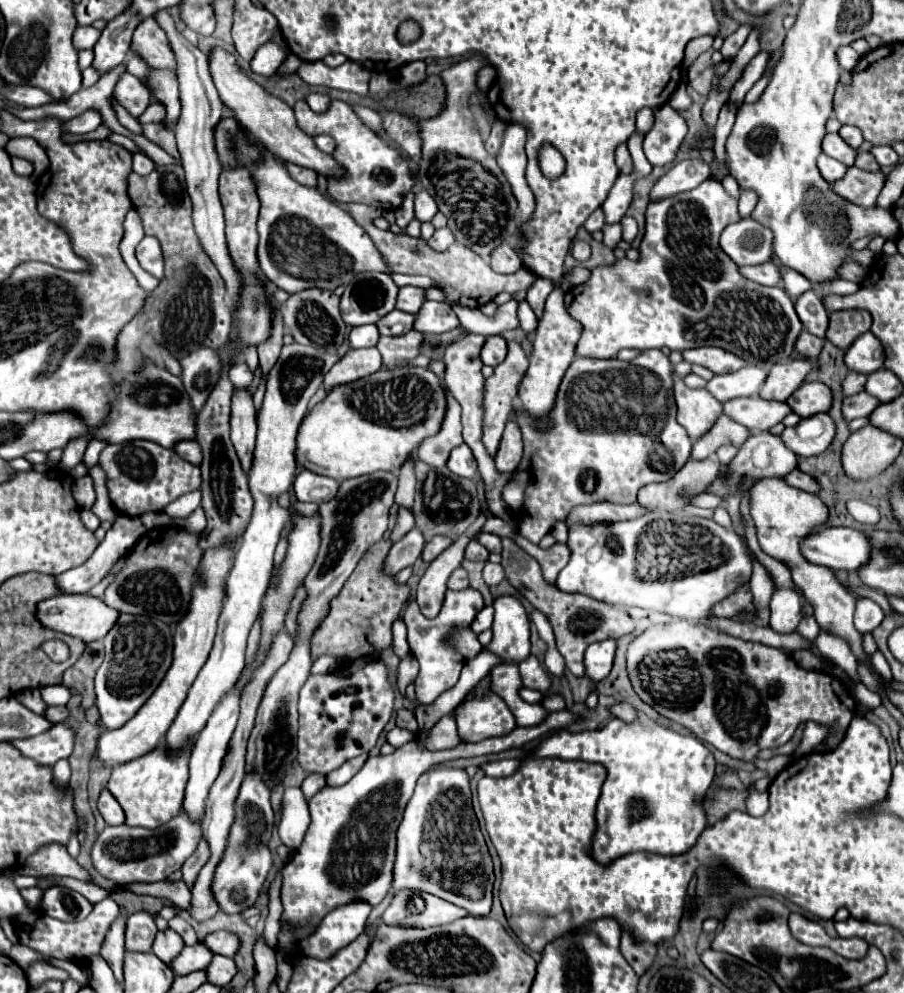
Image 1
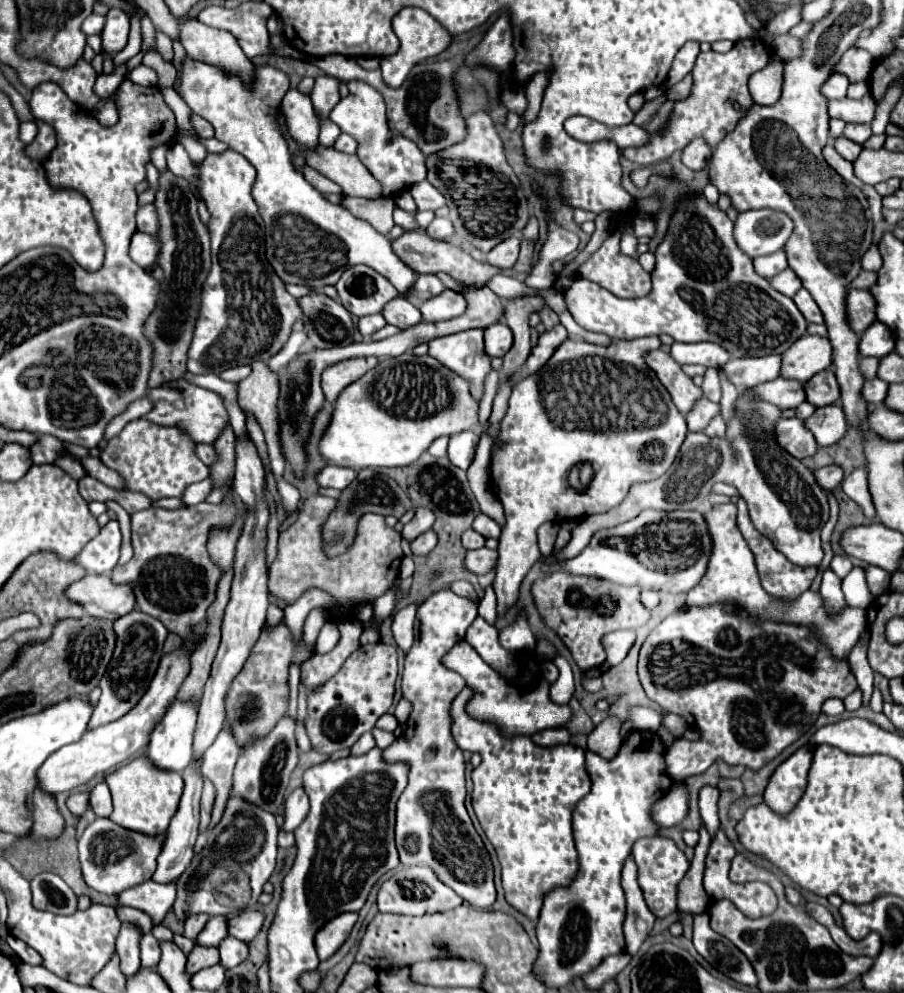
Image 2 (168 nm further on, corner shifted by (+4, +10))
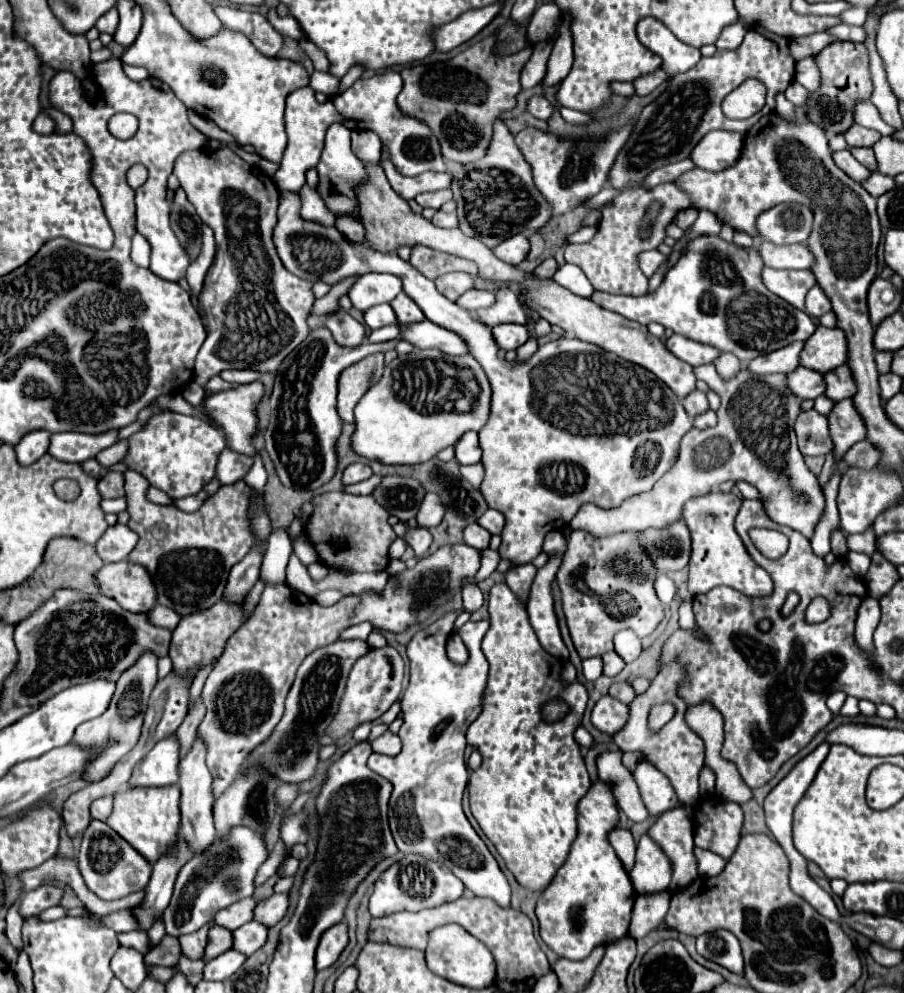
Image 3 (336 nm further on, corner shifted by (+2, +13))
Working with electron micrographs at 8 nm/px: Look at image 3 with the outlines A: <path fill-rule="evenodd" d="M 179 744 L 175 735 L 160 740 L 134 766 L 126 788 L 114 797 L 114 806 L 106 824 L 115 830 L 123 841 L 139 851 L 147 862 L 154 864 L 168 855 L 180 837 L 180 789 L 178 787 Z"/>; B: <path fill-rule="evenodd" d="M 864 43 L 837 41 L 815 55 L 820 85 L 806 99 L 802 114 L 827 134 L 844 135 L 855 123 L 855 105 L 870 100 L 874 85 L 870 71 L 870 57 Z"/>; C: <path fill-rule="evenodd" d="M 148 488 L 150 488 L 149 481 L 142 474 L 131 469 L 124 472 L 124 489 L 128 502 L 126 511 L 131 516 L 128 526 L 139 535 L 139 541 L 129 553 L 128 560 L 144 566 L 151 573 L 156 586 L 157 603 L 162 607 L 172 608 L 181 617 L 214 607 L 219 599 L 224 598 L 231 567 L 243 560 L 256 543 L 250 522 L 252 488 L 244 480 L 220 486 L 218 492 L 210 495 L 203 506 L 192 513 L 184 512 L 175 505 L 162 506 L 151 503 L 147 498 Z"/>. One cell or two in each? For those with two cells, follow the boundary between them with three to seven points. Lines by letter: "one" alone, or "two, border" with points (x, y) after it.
A: two, border (177, 785), (151, 787), (126, 788)
B: one
C: one

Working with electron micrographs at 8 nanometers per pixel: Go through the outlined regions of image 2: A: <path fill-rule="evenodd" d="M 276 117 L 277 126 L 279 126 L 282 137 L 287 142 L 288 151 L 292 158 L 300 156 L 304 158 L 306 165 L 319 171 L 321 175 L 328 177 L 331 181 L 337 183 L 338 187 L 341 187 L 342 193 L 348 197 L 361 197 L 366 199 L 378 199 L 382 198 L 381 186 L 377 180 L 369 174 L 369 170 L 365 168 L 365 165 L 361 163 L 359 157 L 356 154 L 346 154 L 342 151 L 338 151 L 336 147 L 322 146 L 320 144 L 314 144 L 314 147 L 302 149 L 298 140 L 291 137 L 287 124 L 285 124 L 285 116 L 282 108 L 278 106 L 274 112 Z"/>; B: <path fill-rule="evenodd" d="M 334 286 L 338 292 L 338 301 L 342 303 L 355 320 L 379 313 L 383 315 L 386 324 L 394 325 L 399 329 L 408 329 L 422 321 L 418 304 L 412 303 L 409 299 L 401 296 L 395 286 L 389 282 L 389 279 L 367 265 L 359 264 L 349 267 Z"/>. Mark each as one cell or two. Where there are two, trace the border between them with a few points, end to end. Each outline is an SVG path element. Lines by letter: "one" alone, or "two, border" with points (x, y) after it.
A: one
B: two, border (400, 295), (389, 300), (382, 307), (380, 313)

